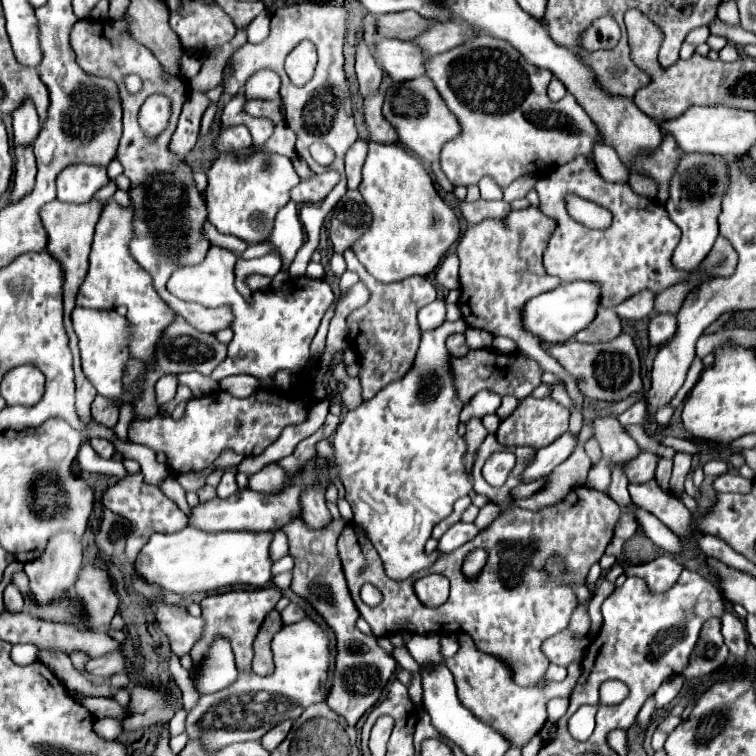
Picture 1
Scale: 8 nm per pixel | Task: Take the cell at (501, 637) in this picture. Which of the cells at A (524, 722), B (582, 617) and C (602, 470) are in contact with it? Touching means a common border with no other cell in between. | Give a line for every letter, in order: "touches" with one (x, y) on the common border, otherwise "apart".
A: touches (498, 658)
B: touches (571, 614)
C: touches (595, 489)

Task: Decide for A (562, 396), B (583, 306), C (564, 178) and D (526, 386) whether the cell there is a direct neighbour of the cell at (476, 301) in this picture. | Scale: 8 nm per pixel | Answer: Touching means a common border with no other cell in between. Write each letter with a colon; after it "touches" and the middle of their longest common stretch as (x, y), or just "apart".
A: touches (570, 396)
B: touches (523, 310)
C: touches (547, 245)
D: touches (536, 361)

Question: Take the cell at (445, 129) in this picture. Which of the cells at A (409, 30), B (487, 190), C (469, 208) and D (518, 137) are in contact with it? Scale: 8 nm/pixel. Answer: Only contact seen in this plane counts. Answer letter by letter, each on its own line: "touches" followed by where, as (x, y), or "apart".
A: apart
B: apart
C: apart
D: touches (449, 109)

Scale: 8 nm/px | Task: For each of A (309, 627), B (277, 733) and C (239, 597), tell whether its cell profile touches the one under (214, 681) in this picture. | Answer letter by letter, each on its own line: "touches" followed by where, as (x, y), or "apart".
A: touches (223, 688)
B: apart
C: touches (211, 646)

